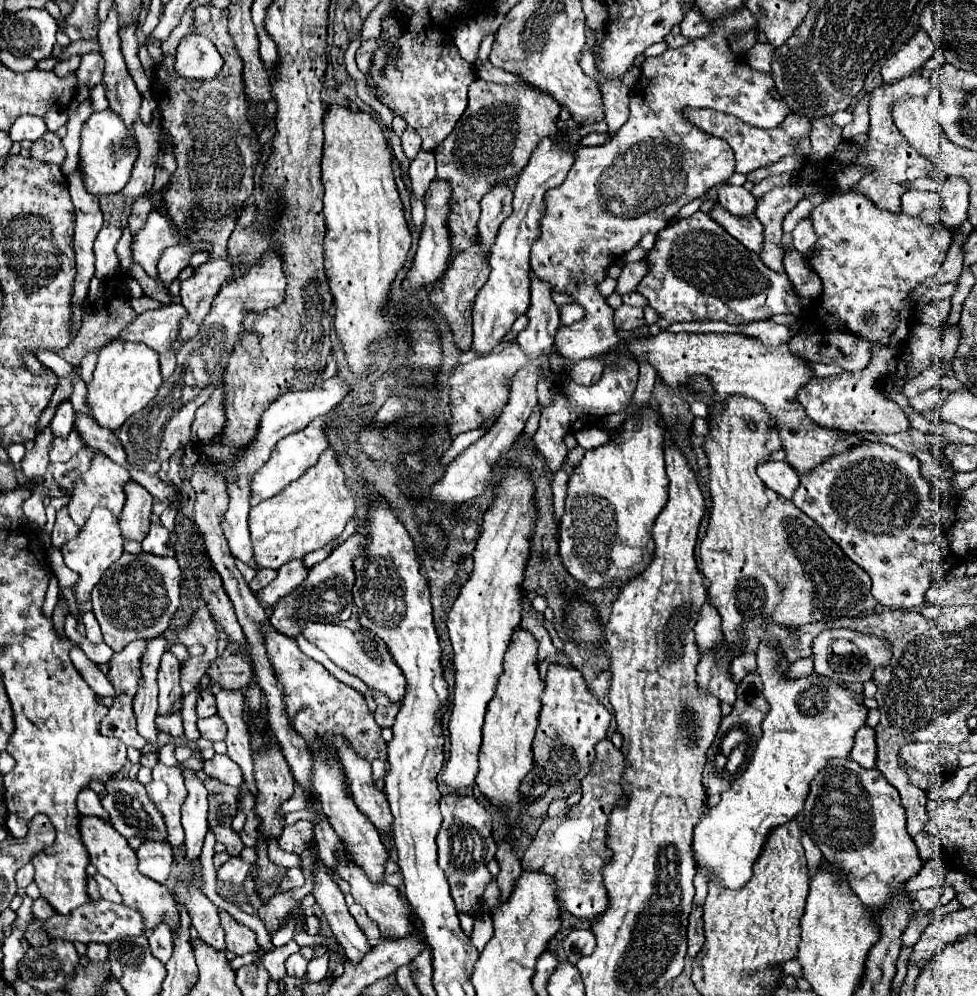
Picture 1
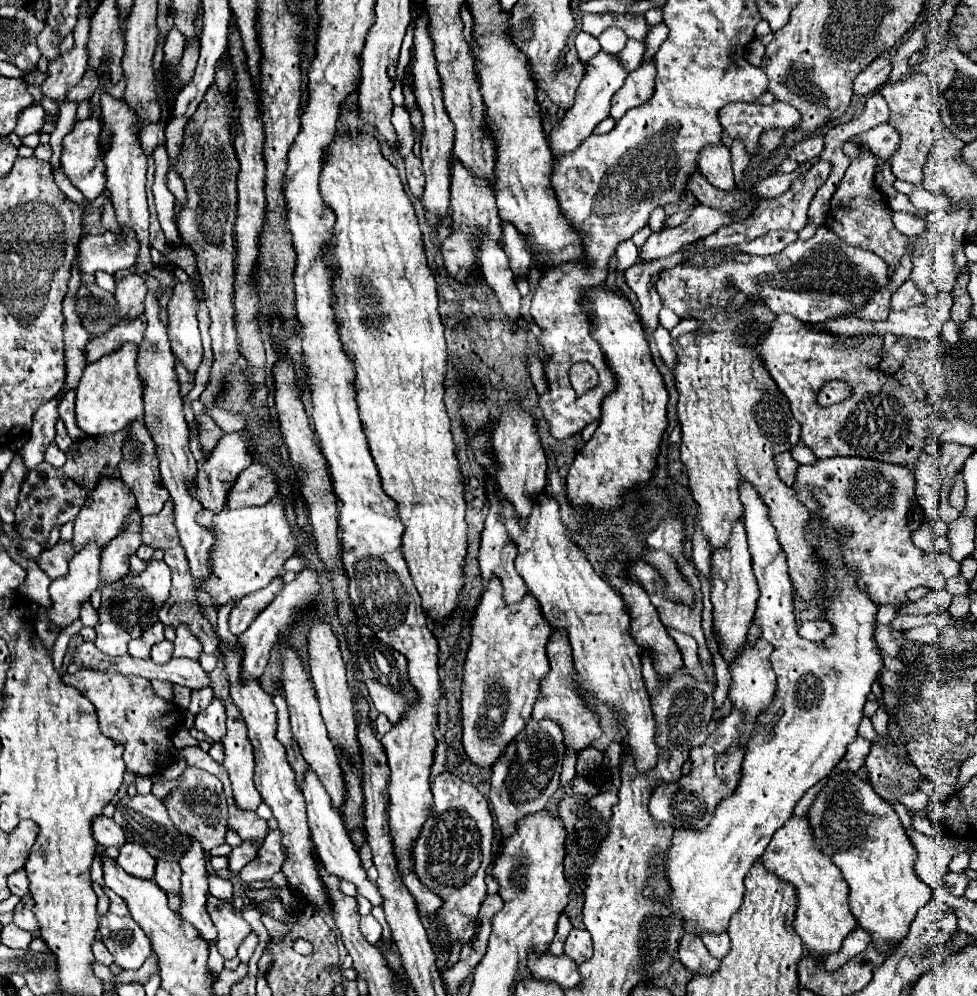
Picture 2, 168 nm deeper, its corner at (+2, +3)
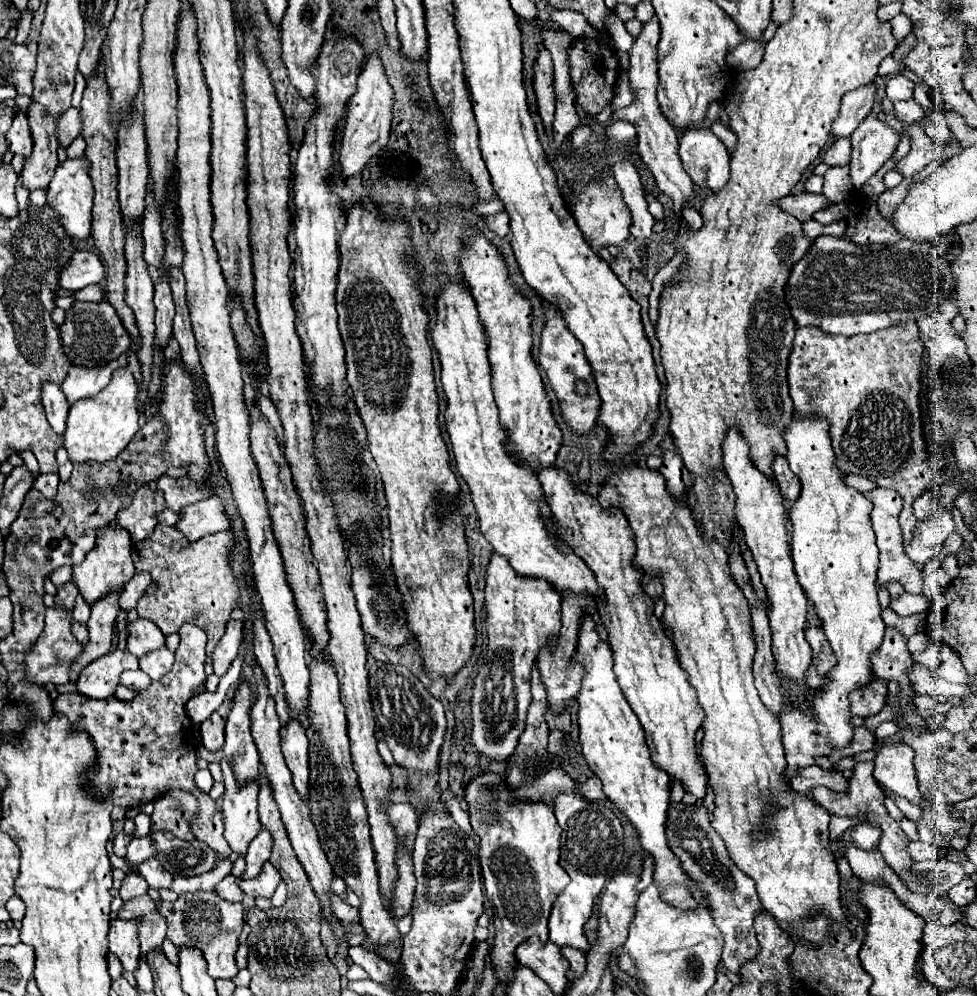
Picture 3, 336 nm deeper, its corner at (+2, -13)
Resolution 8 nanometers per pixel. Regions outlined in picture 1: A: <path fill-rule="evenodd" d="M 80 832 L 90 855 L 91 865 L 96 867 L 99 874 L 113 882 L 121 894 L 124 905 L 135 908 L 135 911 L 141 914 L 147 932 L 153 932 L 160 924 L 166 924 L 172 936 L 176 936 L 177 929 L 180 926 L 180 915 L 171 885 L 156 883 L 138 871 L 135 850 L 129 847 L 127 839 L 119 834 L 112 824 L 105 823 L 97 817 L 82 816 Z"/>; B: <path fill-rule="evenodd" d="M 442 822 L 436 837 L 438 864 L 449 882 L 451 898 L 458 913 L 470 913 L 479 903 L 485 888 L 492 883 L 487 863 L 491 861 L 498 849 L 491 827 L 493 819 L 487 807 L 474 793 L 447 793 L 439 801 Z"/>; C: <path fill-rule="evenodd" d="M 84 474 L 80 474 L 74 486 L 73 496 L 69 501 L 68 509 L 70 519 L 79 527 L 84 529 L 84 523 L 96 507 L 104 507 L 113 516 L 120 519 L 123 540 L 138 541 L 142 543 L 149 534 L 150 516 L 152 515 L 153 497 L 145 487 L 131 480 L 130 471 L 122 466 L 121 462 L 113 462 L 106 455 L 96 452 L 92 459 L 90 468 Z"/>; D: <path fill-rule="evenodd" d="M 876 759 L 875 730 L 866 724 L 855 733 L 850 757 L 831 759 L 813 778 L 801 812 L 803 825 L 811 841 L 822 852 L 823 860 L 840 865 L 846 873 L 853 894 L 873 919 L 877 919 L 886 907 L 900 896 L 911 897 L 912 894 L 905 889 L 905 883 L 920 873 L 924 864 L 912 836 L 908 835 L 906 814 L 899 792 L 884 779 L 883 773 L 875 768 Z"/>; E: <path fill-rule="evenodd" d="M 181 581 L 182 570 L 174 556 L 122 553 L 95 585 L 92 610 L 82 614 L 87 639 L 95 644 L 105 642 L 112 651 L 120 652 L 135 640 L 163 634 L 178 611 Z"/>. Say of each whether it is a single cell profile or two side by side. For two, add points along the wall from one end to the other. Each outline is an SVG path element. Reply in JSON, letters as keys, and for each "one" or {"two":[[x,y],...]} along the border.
{"A":"one","B":"one","C":{"two":[[130,481],[123,486],[125,500],[120,516]]},"D":{"two":[[849,758],[852,758],[865,768],[874,768]]},"E":{"two":[[92,610],[91,612],[98,622],[103,641]]}}

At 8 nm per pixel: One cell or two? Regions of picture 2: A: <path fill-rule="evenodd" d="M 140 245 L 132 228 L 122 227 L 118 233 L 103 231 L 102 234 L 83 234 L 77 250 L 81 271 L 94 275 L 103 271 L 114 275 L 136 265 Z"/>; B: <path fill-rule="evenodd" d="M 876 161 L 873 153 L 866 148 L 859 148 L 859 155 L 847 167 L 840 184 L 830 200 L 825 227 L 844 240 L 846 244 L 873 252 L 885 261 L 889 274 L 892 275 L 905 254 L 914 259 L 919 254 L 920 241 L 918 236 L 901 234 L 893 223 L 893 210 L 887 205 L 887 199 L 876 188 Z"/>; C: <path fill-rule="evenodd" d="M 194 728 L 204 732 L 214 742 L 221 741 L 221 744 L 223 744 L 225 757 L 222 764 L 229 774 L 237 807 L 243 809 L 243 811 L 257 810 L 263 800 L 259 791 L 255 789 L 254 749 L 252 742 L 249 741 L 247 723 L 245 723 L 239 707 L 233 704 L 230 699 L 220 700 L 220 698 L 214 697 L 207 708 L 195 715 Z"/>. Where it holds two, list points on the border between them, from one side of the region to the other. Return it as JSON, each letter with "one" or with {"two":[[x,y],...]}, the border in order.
{"A":"one","B":"one","C":{"two":[[223,700],[226,731],[221,740]]}}

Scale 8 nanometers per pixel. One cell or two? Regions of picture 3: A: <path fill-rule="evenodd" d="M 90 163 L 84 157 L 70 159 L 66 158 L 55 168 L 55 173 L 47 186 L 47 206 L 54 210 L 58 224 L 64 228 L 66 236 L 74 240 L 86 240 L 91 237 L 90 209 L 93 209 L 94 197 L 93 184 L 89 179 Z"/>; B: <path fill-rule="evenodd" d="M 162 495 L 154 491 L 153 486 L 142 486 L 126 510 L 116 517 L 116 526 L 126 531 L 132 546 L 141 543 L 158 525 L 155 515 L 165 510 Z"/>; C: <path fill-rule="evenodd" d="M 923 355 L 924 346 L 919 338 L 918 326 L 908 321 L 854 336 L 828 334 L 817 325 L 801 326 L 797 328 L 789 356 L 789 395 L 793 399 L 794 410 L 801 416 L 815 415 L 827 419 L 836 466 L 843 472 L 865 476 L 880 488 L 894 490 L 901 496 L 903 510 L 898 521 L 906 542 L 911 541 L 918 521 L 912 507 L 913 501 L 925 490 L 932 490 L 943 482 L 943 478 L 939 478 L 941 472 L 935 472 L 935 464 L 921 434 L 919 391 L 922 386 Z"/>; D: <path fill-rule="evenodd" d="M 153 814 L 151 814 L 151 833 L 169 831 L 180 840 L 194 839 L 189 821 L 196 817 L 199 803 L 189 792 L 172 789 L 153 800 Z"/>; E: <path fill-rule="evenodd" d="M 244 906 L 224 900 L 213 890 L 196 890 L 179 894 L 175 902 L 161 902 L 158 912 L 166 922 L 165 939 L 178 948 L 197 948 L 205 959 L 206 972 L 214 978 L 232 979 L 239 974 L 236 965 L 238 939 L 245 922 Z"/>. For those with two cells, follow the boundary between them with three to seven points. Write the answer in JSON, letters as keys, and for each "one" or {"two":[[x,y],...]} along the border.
{"A":"one","B":"one","C":"one","D":"one","E":"one"}

